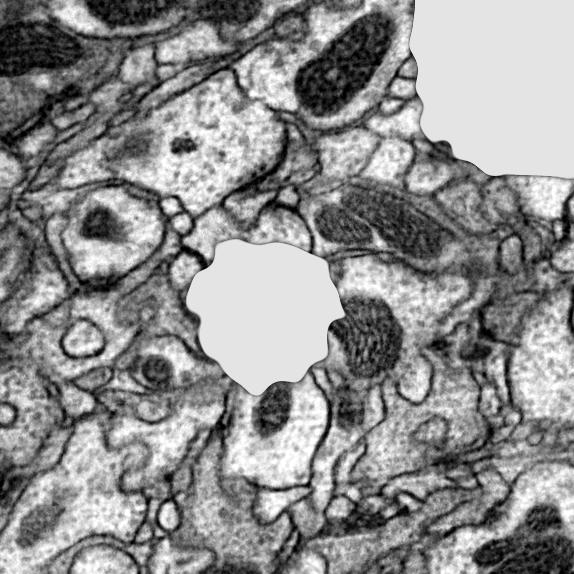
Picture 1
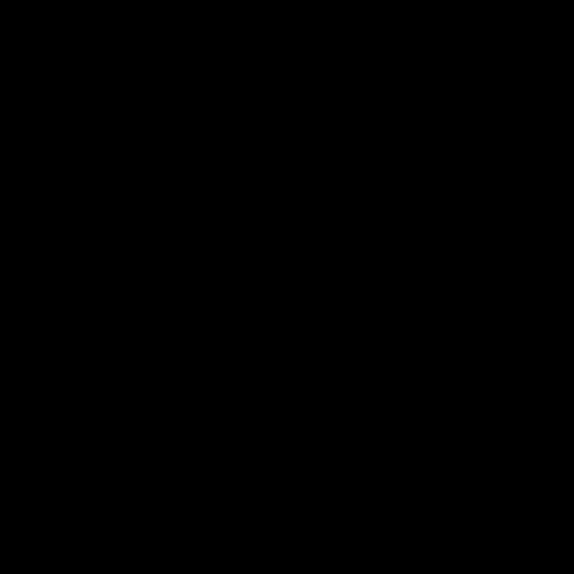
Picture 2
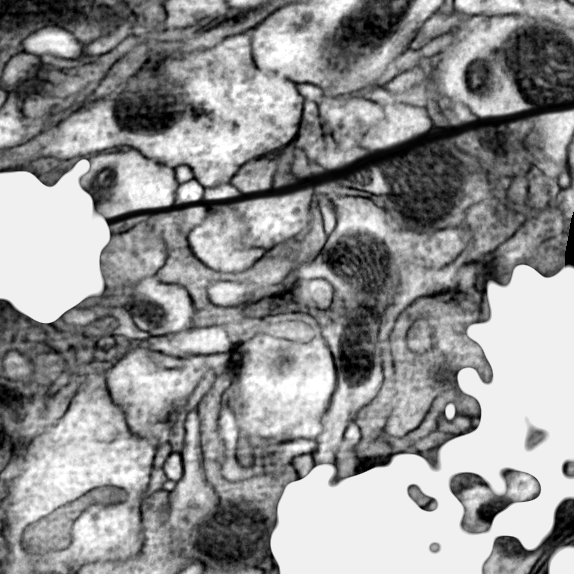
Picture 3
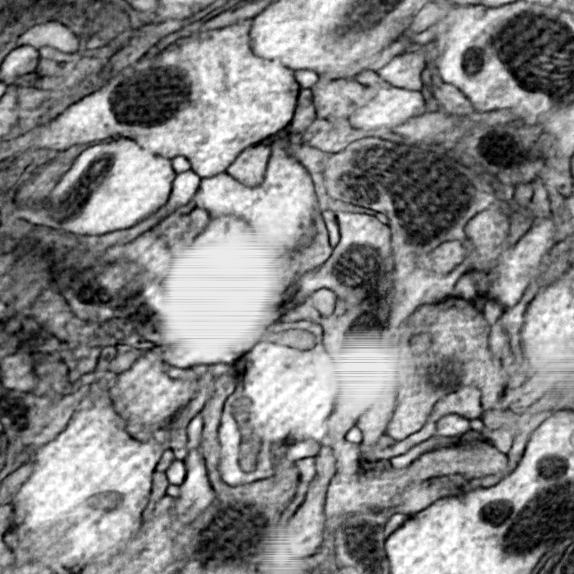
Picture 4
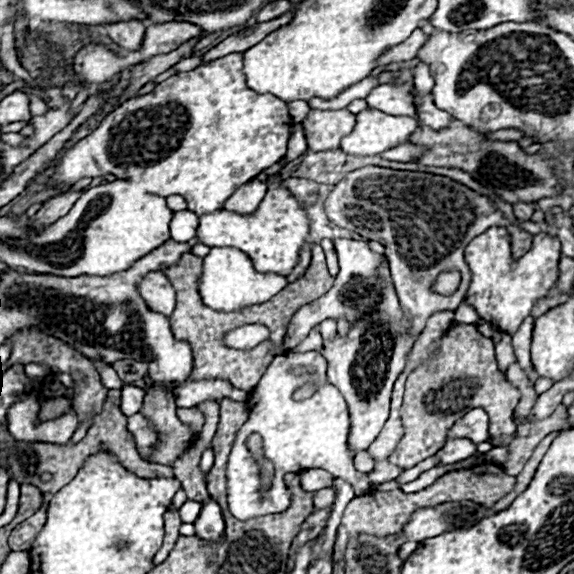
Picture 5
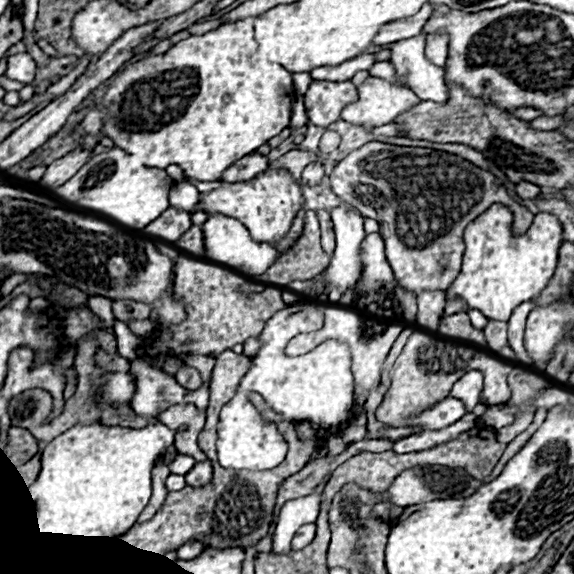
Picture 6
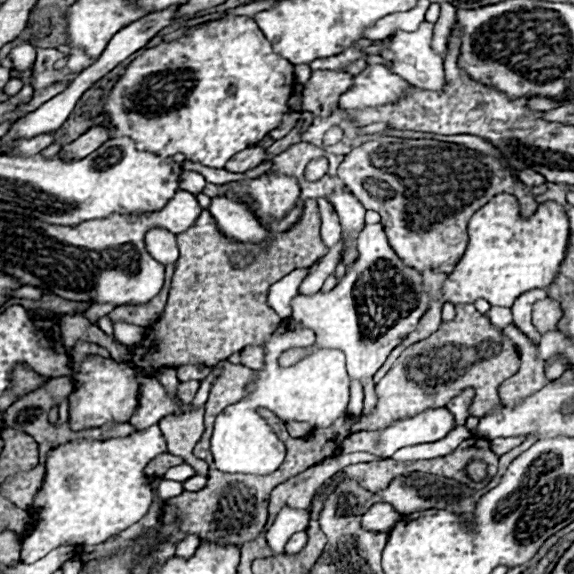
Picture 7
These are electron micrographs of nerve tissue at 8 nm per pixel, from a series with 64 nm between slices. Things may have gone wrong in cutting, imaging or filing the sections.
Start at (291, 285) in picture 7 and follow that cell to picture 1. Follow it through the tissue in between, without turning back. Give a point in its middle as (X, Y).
(379, 318)

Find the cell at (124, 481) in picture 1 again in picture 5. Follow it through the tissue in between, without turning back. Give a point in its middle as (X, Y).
(159, 406)

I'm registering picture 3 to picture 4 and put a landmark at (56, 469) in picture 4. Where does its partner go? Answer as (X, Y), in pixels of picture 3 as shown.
(54, 462)

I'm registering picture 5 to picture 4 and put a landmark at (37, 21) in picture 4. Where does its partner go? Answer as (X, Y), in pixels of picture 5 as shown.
(26, 68)

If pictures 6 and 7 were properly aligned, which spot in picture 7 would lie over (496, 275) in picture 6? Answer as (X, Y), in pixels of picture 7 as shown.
(500, 265)

